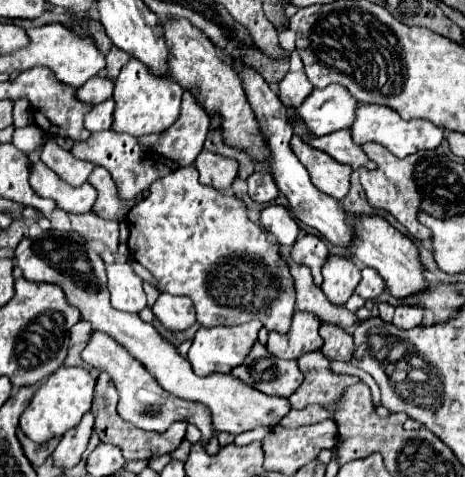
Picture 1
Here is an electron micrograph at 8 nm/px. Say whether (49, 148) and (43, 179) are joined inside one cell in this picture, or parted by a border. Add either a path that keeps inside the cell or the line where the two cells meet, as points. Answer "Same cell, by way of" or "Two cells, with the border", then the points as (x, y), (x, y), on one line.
Two cells, with the border (41, 160), (49, 167), (49, 170), (53, 171), (53, 174), (56, 174), (61, 180), (70, 185), (80, 186), (87, 182)

